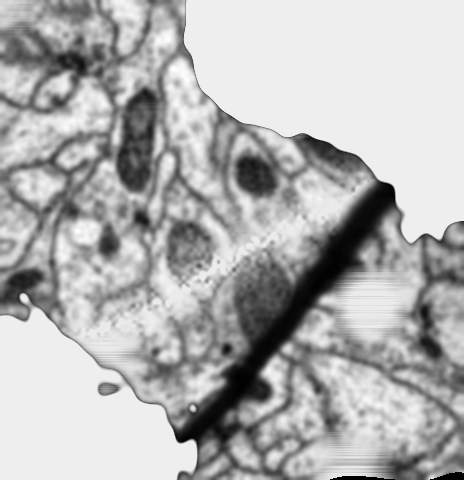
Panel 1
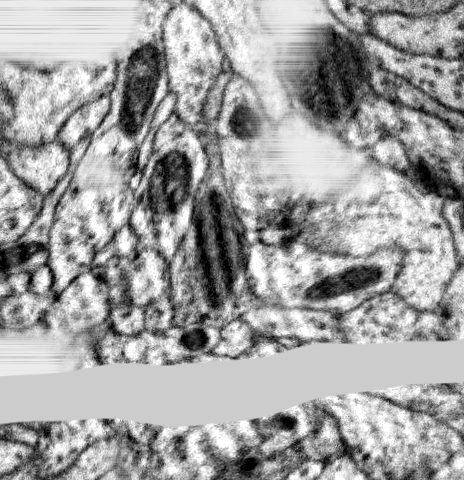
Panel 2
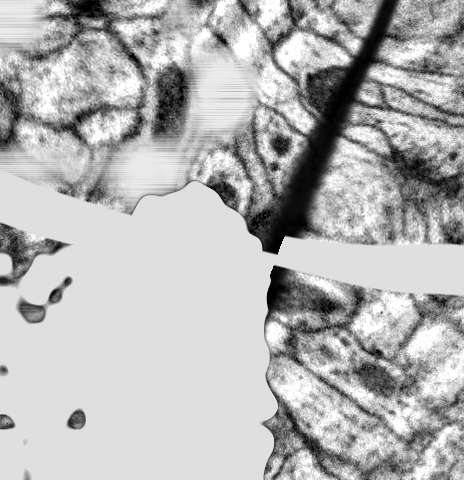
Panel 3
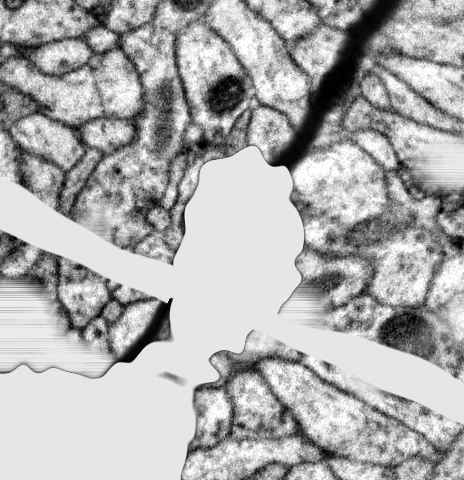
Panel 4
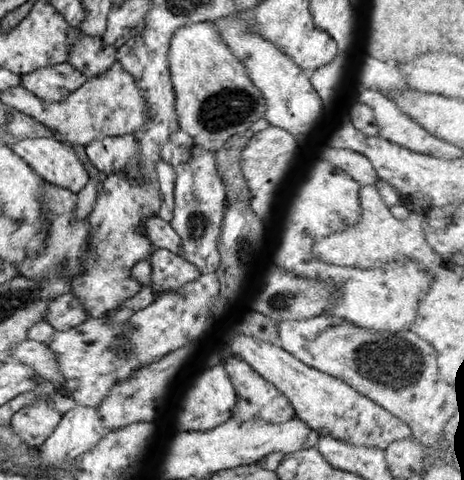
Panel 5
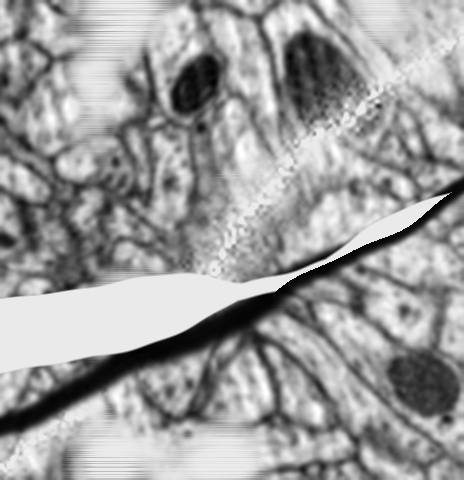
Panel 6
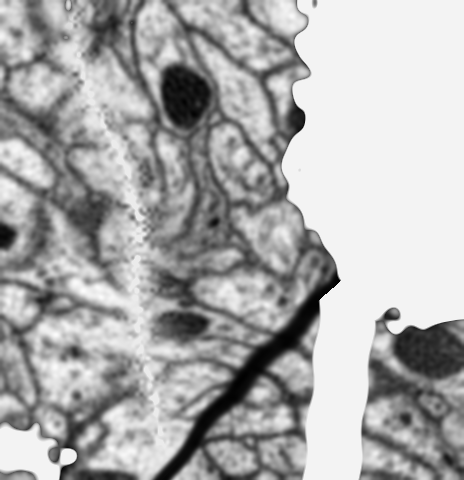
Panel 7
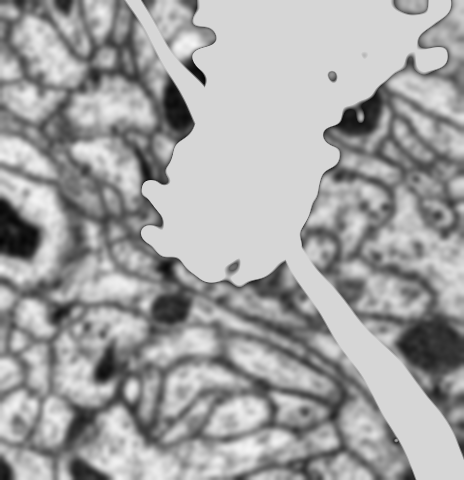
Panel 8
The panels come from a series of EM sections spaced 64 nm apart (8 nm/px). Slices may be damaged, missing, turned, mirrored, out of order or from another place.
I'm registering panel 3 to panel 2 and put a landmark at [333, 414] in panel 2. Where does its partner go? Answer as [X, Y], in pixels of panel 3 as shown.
[288, 400]

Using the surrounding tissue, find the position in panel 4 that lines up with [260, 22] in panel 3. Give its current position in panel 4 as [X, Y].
[268, 14]

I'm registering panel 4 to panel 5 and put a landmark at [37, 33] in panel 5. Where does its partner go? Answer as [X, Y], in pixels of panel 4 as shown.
[46, 7]

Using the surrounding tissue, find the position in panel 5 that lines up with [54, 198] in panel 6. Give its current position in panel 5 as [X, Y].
[88, 184]

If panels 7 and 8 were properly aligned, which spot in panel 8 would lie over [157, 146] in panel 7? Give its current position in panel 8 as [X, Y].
[153, 153]

